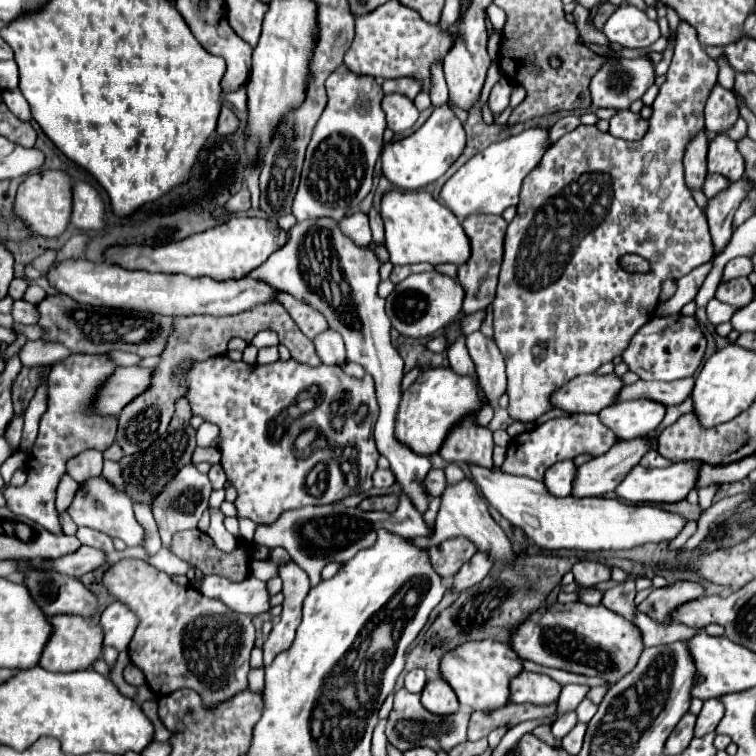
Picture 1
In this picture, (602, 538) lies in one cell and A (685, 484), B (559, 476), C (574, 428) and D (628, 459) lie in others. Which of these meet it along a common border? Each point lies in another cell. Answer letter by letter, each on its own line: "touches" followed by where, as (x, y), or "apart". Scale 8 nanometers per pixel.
A: touches (630, 503)
B: touches (551, 491)
C: touches (520, 475)
D: touches (591, 496)

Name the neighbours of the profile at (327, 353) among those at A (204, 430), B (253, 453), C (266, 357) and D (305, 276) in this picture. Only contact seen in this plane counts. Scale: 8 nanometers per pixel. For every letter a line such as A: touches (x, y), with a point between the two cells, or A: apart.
A: apart
B: touches (330, 365)
C: apart
D: touches (342, 341)

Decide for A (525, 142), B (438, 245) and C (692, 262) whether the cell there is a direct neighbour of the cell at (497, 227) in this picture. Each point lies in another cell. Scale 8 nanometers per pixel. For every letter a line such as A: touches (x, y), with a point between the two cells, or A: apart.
A: touches (482, 213)
B: touches (470, 243)
C: touches (501, 262)

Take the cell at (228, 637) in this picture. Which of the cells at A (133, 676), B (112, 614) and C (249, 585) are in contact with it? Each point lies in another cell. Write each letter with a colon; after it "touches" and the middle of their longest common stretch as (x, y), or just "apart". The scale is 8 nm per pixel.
A: touches (141, 670)
B: touches (136, 617)
C: touches (221, 602)

